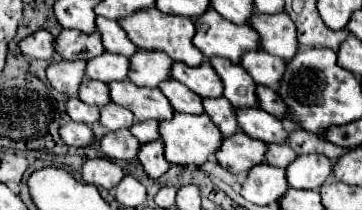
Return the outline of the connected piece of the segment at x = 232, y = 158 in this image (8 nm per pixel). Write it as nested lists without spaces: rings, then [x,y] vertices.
[[[239,131],[223,141],[217,151],[217,161],[233,175],[247,175],[253,167],[257,167],[257,163],[265,163],[265,151],[267,143]]]

